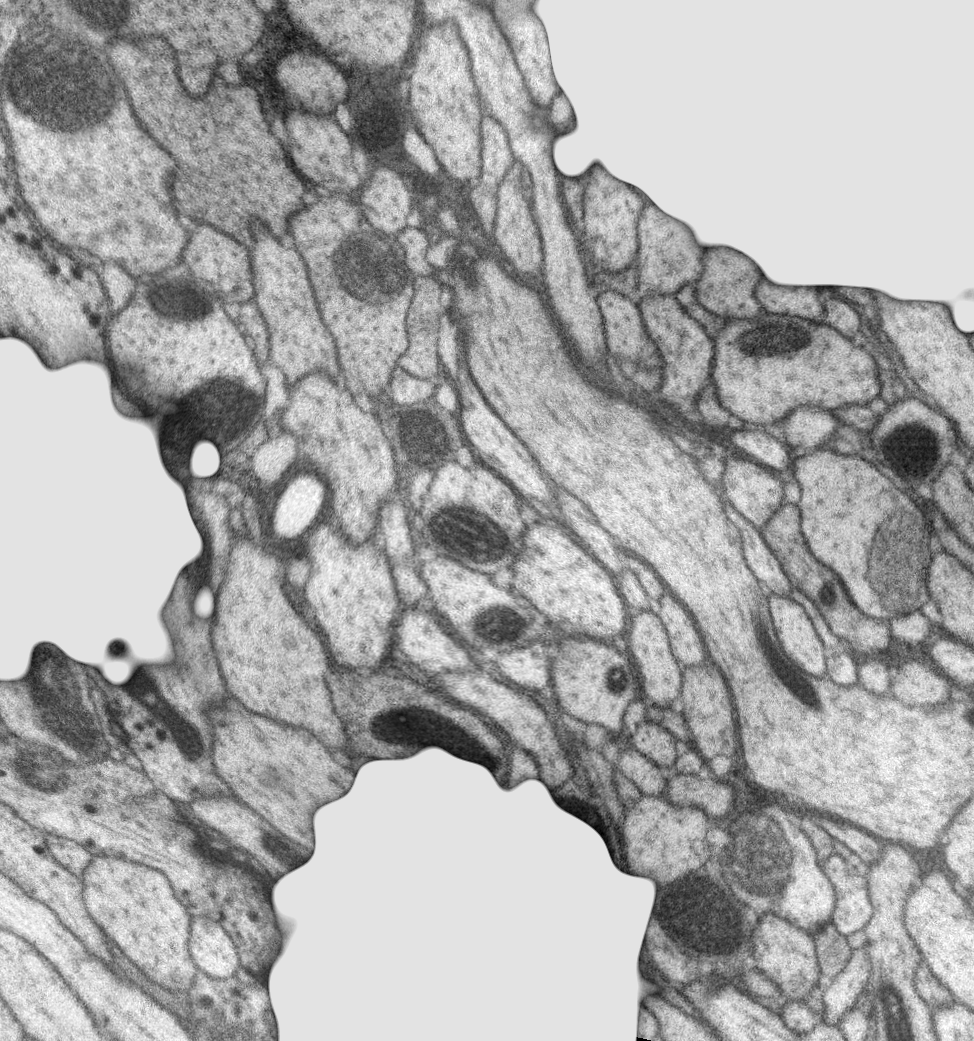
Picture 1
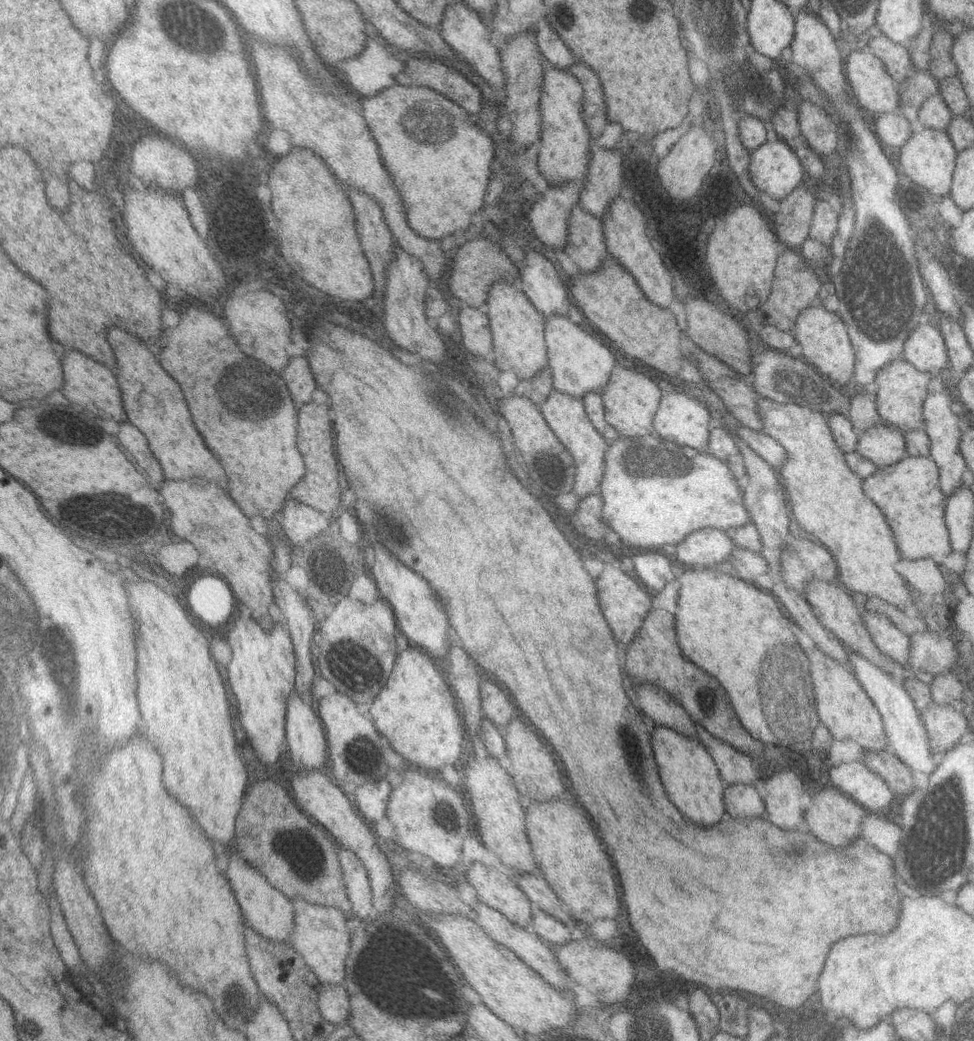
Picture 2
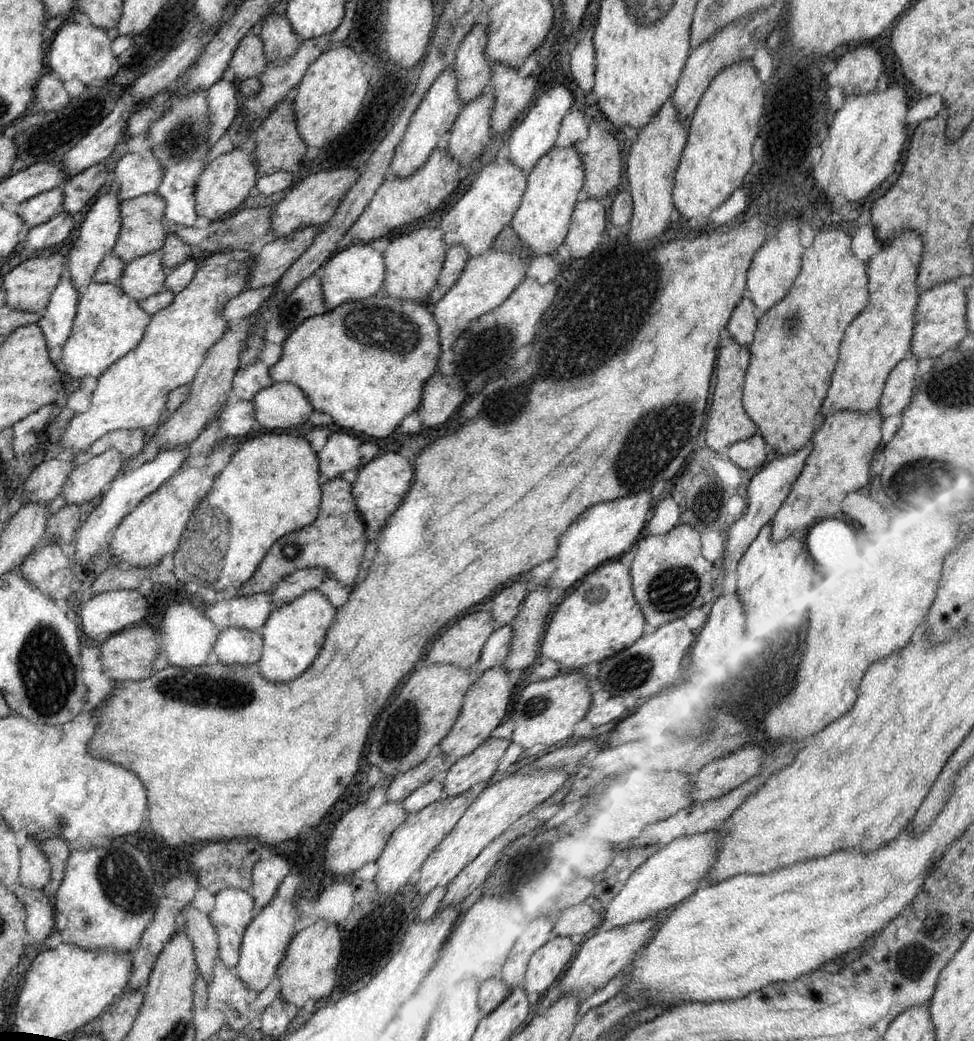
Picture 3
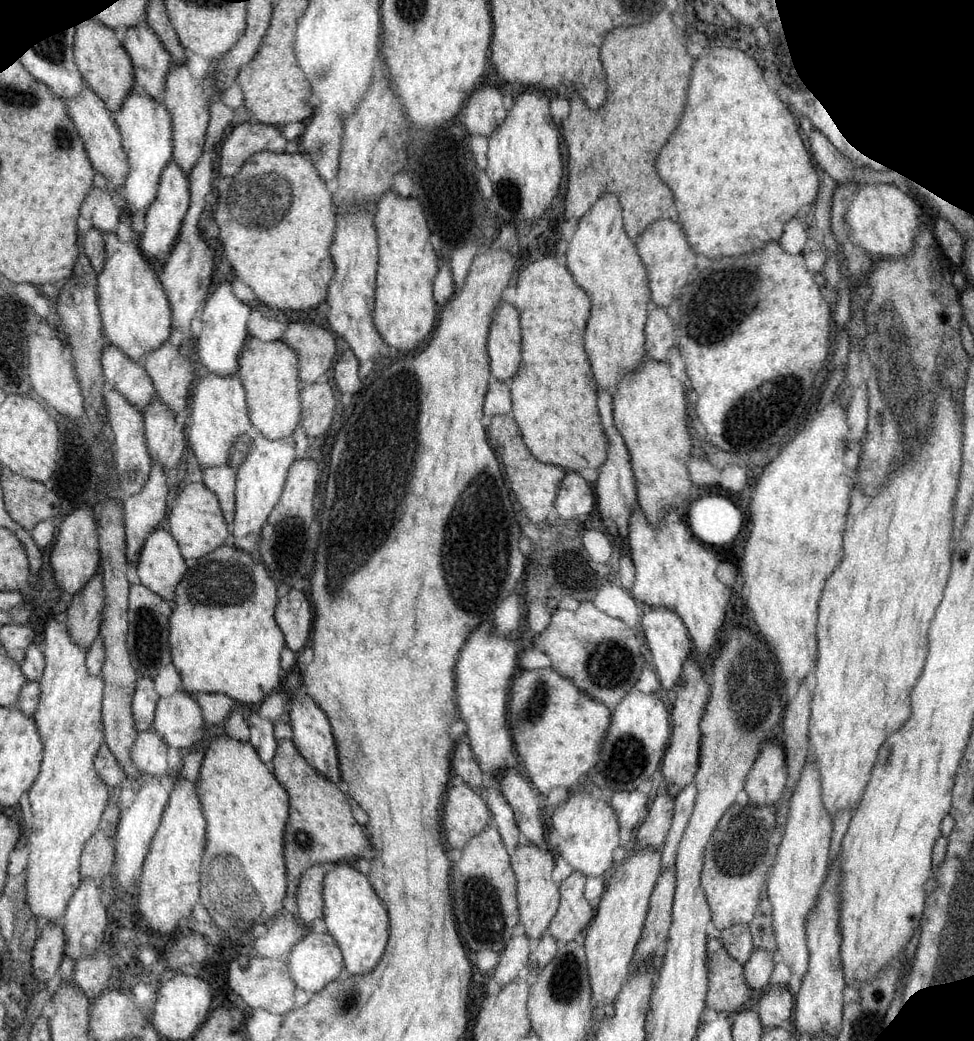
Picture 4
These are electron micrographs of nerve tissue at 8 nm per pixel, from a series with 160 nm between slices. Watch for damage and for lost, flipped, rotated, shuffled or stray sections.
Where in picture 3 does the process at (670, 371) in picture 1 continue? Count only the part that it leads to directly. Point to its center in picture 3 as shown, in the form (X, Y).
(489, 278)

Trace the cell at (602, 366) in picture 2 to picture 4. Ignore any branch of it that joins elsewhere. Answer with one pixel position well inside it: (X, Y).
(222, 416)

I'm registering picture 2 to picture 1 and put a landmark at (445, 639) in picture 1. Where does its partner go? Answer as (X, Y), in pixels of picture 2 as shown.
(324, 761)

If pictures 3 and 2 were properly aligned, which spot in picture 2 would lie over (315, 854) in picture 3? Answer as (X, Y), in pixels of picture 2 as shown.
(664, 997)

